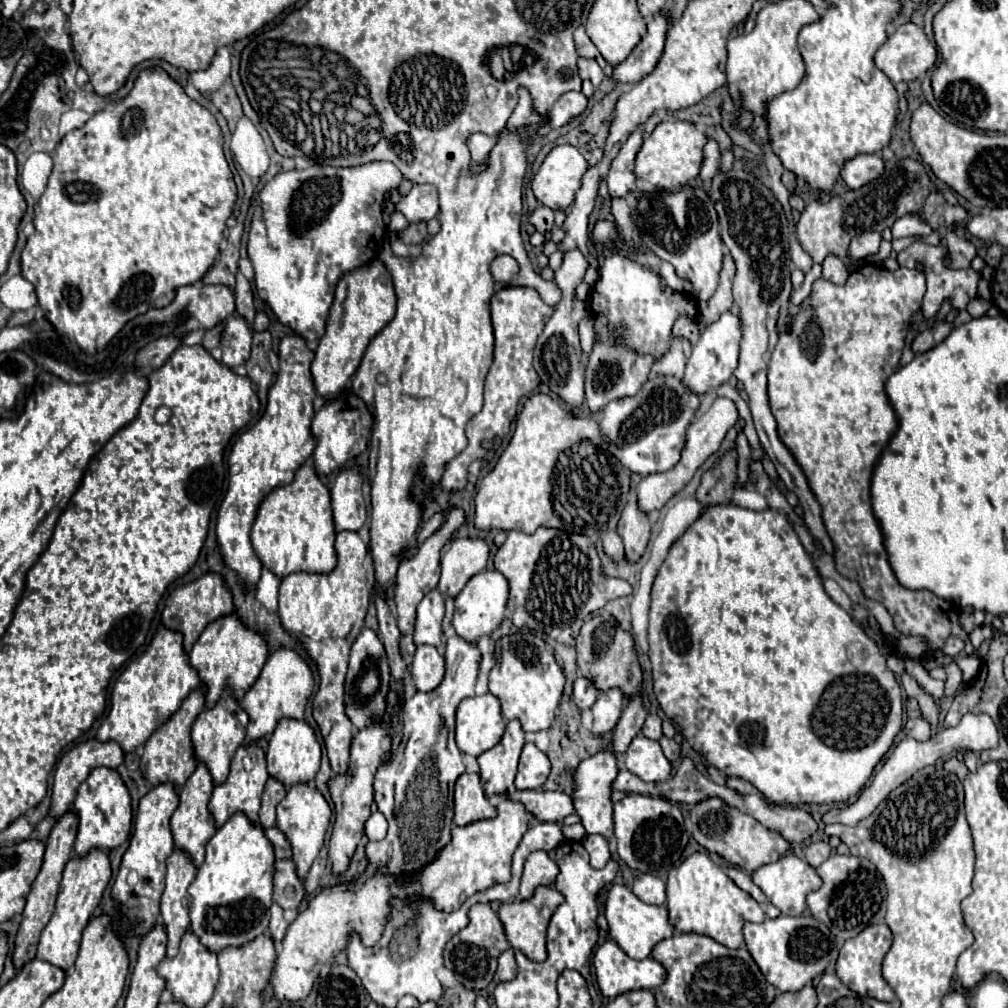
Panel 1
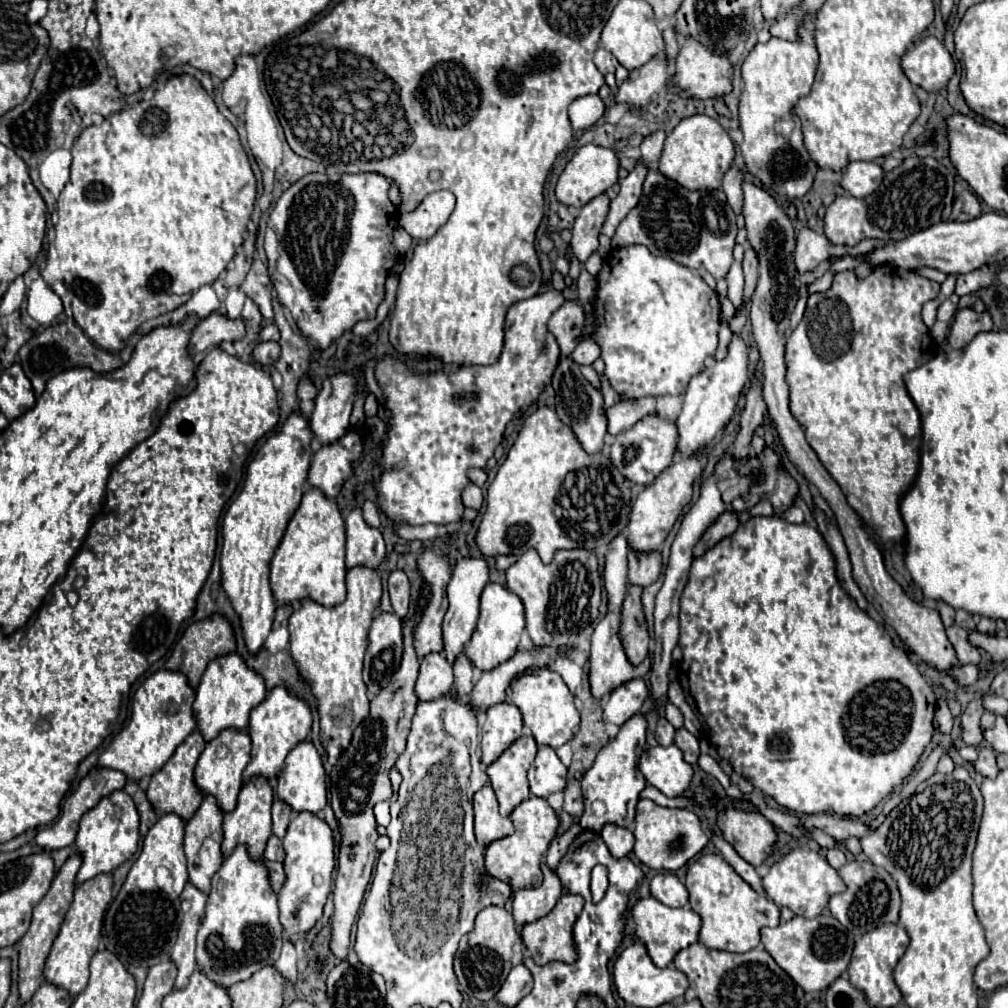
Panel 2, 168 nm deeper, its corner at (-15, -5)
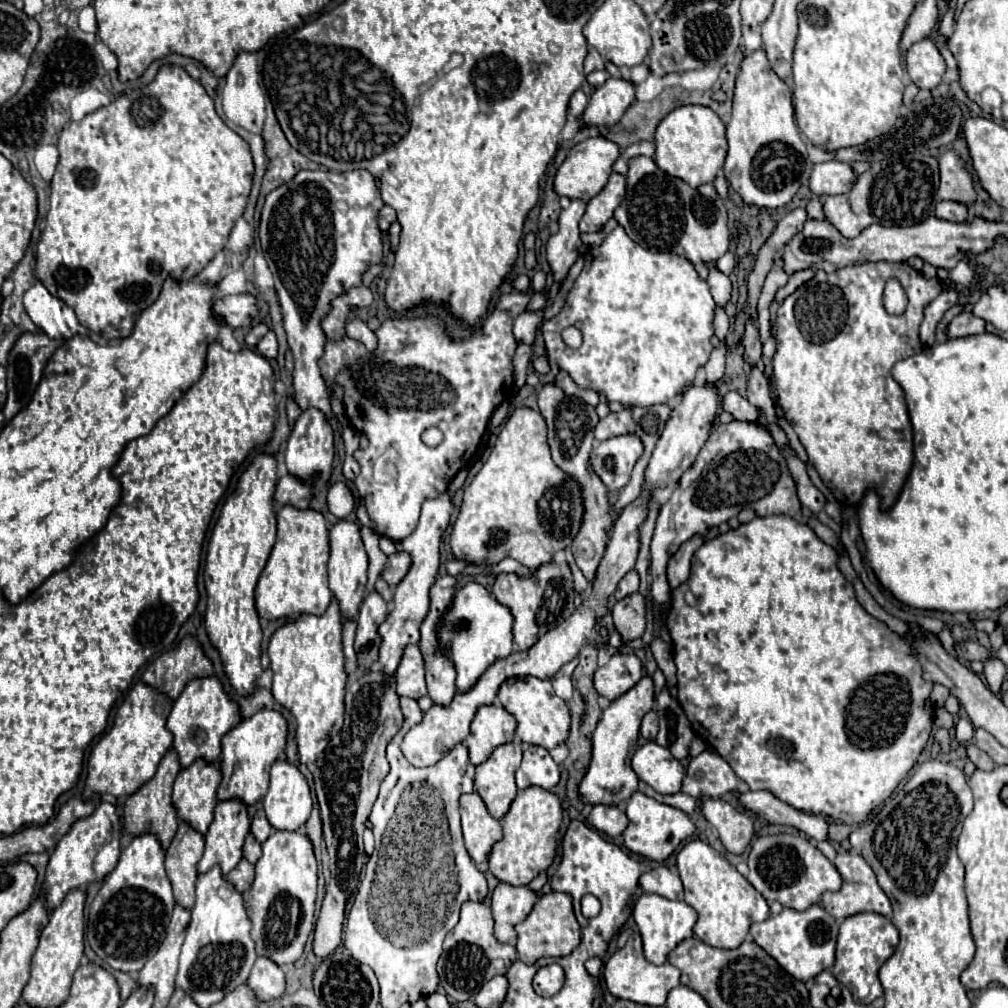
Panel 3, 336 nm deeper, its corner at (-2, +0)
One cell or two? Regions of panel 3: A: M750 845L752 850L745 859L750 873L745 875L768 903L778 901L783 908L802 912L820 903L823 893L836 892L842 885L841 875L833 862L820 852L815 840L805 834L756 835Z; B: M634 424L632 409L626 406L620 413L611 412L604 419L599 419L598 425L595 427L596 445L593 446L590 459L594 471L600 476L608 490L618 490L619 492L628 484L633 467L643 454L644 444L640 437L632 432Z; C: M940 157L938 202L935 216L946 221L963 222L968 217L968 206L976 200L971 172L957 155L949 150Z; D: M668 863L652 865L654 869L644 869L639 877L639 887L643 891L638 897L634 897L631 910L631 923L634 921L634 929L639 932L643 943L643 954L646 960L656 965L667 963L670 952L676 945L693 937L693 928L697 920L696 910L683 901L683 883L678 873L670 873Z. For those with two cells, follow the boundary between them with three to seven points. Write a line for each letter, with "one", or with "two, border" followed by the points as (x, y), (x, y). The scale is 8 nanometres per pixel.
A: one
B: two, border (631, 431), (613, 436), (596, 441)
C: two, border (938, 201), (944, 199), (957, 200), (967, 206)
D: two, border (643, 892), (659, 894), (671, 899), (681, 898)

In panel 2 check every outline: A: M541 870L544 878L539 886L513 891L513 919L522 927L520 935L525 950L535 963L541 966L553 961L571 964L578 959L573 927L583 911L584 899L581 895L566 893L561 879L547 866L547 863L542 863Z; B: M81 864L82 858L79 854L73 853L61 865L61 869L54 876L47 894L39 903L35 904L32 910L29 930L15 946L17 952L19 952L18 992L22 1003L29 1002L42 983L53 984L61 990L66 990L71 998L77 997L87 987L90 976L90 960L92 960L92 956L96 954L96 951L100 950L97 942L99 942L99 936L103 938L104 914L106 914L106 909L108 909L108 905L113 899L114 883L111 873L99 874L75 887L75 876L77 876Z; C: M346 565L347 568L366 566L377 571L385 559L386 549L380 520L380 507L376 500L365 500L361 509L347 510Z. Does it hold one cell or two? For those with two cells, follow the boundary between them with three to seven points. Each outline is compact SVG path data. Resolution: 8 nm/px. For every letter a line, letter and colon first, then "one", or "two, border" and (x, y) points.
A: two, border (564, 891), (545, 915), (526, 923), (522, 927)
B: two, border (76, 887), (44, 961), (44, 982)
C: two, border (361, 509), (362, 518), (372, 527), (374, 526), (379, 529)

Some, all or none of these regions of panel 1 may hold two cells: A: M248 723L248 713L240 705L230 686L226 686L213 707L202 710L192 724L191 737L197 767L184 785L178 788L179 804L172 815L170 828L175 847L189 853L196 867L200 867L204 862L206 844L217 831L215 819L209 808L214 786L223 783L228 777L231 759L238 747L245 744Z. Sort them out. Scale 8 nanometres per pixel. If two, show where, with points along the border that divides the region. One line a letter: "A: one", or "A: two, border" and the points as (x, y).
A: two, border (197, 762), (201, 760), (205, 764), (215, 783)

